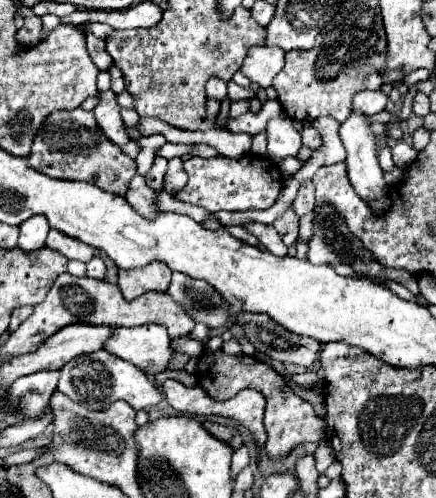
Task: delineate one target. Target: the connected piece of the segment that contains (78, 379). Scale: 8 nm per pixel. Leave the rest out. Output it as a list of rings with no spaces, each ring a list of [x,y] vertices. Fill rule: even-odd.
[[[106,350],[82,354],[82,356],[70,360],[66,366],[62,366],[58,390],[88,410],[104,410],[114,400],[126,400],[134,410],[144,410],[162,400],[160,390],[154,384],[150,384],[148,376],[138,366],[134,366],[132,362],[126,362]]]

